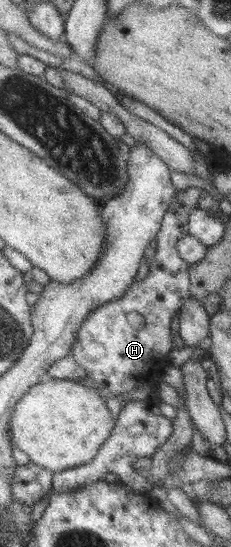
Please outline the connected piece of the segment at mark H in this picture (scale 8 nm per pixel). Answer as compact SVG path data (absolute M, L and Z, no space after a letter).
M189 187L185 190L178 190L175 193L173 202L164 214L161 228L156 234L157 254L150 264L150 272L143 281L135 281L123 297L115 299L92 312L85 322L81 323L77 331L77 341L73 345L72 354L80 367L88 372L95 382L101 387L95 389L95 394L100 394L103 402L108 402L116 396L126 397L127 394L139 389L141 385L147 384L154 389L160 381L160 374L165 366L171 364L169 352L174 349L173 334L171 334L171 323L173 316L180 311L185 302L191 298L190 277L188 268L190 265L184 262L179 256L176 242L188 233L188 218L190 212L195 210L199 198L204 195L204 191L197 187Z

